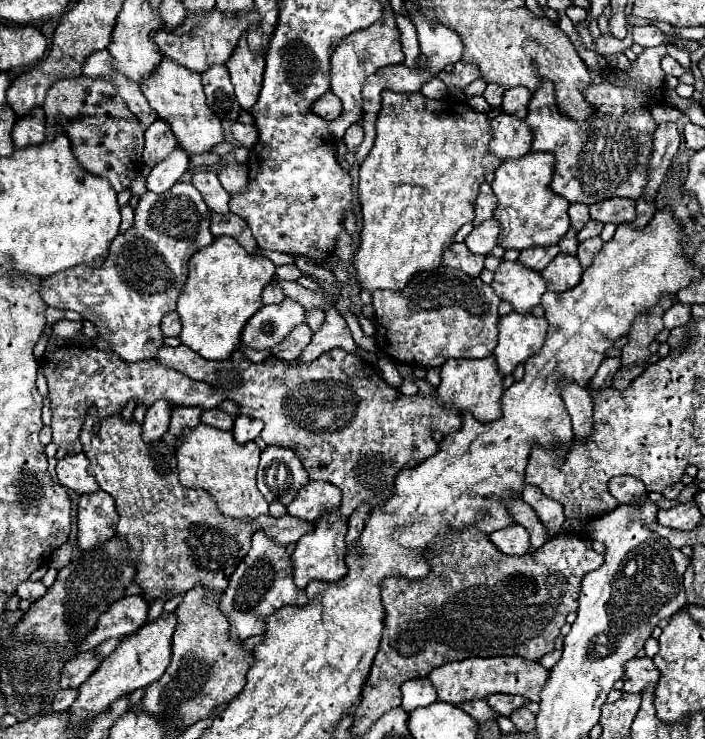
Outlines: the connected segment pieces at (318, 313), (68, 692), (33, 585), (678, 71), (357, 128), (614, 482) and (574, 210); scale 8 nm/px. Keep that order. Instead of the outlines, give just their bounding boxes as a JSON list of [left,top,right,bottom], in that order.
[[306,309,325,332],[54,689,78,711],[16,581,46,601],[660,55,686,78],[342,123,364,153],[608,477,646,505],[568,203,590,231]]

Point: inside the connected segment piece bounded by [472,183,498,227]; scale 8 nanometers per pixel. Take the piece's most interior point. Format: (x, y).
(486, 203)

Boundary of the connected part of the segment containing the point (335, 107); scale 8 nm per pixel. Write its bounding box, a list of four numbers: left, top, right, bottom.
[314,91,342,121]

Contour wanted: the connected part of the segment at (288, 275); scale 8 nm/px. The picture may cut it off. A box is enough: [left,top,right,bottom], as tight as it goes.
[276,265,300,281]

